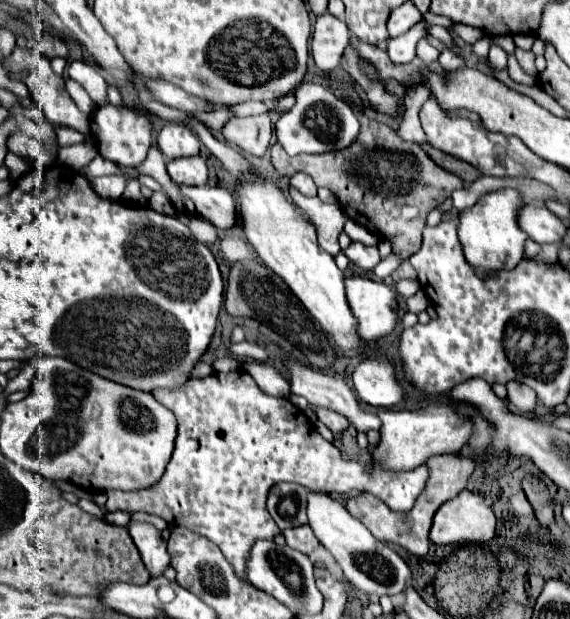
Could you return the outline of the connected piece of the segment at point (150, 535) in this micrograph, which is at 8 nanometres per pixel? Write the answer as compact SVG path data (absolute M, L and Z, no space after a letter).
M130 521L126 525L126 529L128 529L132 541L136 543L150 575L152 577L162 575L162 571L170 563L170 555L166 551L166 541L162 539L160 531L152 523L140 523L140 521Z

